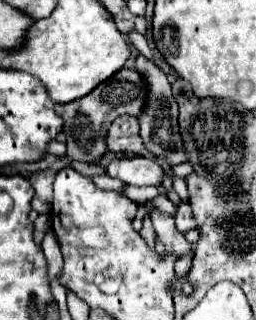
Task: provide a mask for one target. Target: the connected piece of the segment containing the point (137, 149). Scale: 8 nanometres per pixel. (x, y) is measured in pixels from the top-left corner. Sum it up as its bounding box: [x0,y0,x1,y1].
[105,116,155,158]

